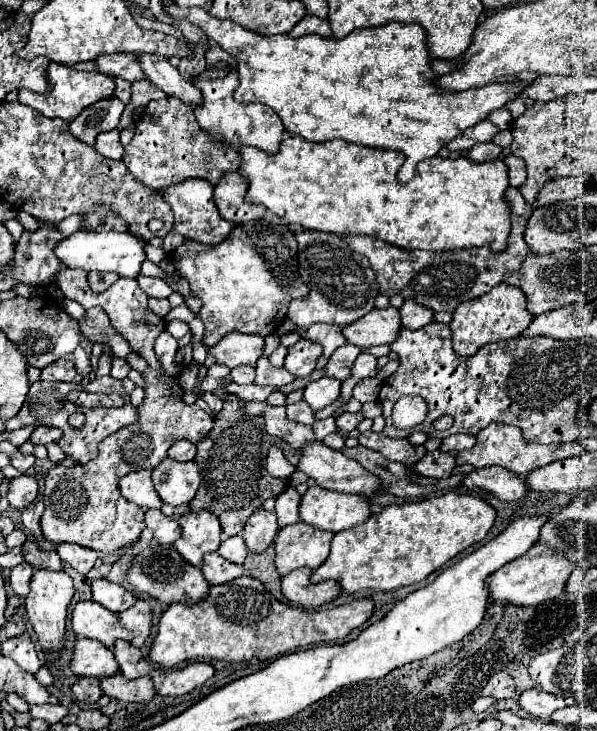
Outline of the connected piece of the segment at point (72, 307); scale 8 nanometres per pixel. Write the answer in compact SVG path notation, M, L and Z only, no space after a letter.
M64 299L64 310L73 318L79 320L85 316L85 309L76 301Z

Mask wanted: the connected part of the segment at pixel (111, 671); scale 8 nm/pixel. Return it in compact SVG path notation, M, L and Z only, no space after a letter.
M77 639L71 659L71 671L79 677L109 677L119 673L113 651L93 639Z

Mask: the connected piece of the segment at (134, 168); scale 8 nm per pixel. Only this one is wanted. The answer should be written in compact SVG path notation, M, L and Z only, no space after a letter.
M165 97L151 101L145 107L145 115L137 123L135 137L125 147L123 163L143 185L155 191L165 191L169 185L177 185L185 179L205 179L215 185L223 173L239 169L241 155L235 147L221 143L213 145L213 141L199 129L193 109L177 97Z

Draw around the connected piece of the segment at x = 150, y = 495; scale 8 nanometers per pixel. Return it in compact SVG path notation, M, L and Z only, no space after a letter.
M135 471L135 473L121 477L119 493L127 501L139 505L141 509L161 509L163 505L157 491L153 489L151 471Z

